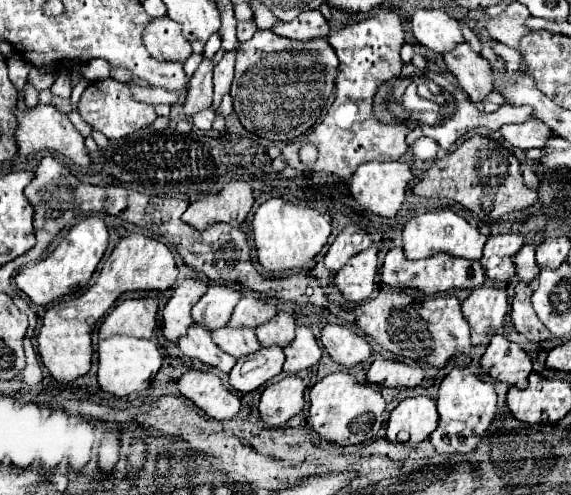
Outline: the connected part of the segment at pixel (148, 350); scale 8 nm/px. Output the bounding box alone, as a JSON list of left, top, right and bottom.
[98,334,164,396]

